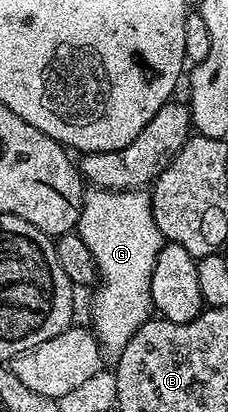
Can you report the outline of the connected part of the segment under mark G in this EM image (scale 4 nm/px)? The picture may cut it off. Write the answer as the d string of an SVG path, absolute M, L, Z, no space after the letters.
M93 188L86 193L81 215L77 221L76 233L81 235L83 244L91 252L97 265L99 285L97 295L93 298L93 323L91 329L101 344L102 351L117 356L126 344L135 336L138 328L148 322L154 313L151 294L151 272L155 272L155 260L159 256L163 239L155 224L153 199L144 189L107 190Z

